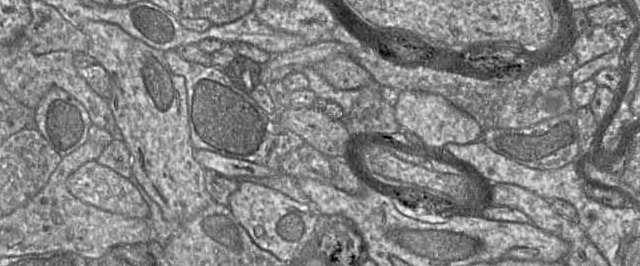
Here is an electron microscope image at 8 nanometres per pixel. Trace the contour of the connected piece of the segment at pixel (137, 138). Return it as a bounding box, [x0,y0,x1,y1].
[80,21,213,222]

